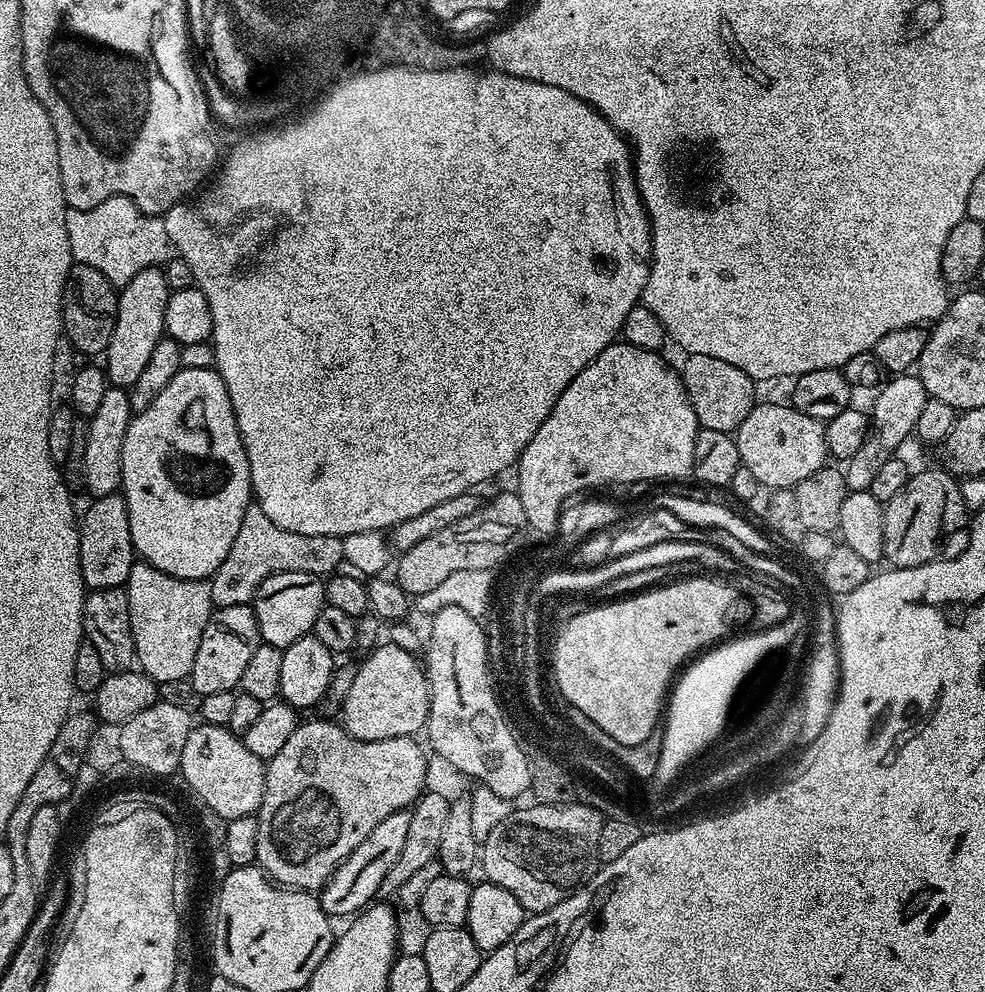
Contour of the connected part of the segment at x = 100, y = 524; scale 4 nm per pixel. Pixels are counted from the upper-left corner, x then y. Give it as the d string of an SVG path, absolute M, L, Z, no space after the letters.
M123 495L97 496L84 512L78 524L80 534L80 571L84 574L84 587L119 588L127 585L134 563L134 549L130 534L130 518Z

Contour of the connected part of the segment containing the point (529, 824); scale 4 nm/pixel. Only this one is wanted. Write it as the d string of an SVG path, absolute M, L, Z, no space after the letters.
M533 803L532 808L517 807L482 842L479 863L484 864L483 879L489 884L502 886L502 890L510 890L518 902L522 902L525 913L545 912L558 902L570 898L580 891L583 884L588 883L596 875L602 861L598 854L598 834L602 834L605 817L599 807L592 808L584 804L544 805Z

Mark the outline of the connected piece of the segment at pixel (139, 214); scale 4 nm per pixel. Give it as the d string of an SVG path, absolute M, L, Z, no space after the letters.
M111 196L92 208L71 209L68 212L68 245L72 248L73 261L89 264L116 286L127 284L143 268L159 265L170 256L170 241L163 219L142 211L135 200L127 196Z

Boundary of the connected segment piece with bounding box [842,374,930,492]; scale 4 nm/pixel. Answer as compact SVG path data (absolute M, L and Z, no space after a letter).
M916 374L893 375L879 385L876 394L876 401L870 407L870 427L866 442L862 442L854 458L850 458L842 468L849 492L867 492L871 489L878 470L899 453L896 451L903 446L904 439L915 433L918 418L925 415L927 408L924 407L930 404L926 386L922 386Z

